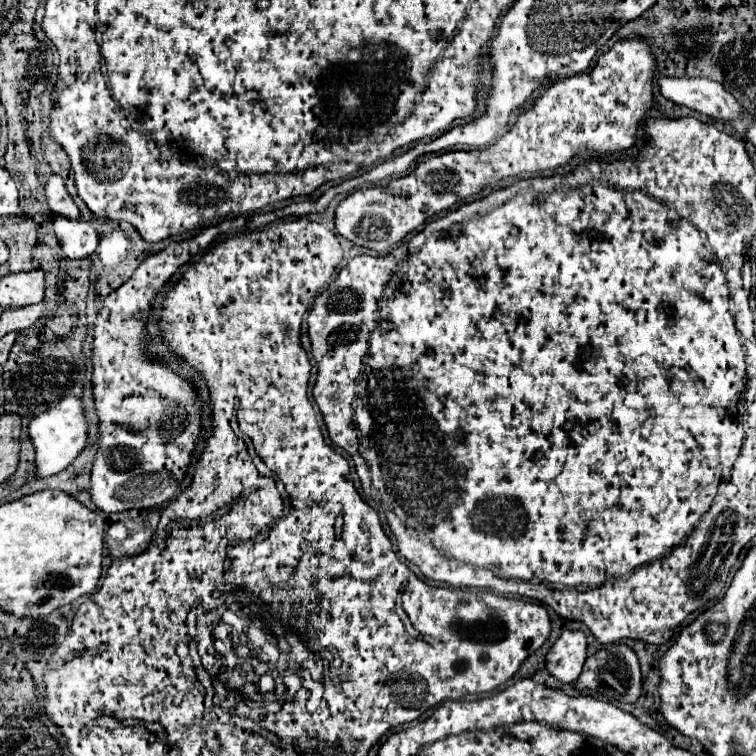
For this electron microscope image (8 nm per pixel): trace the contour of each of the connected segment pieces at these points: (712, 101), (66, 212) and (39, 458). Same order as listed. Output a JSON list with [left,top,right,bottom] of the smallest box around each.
[[658,78,742,120],[44,176,82,220],[28,396,86,478]]

